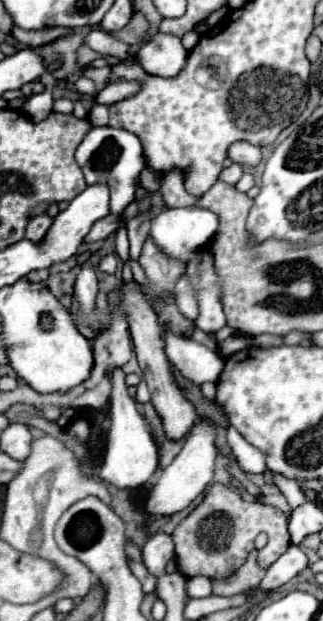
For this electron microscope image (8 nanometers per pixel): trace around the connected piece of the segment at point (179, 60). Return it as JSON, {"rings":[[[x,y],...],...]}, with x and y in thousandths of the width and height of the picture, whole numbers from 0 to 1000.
{"rings":[[[483,53],[427,76],[421,95],[464,121],[545,124],[576,108],[582,82],[570,79],[557,60],[526,53]]]}

